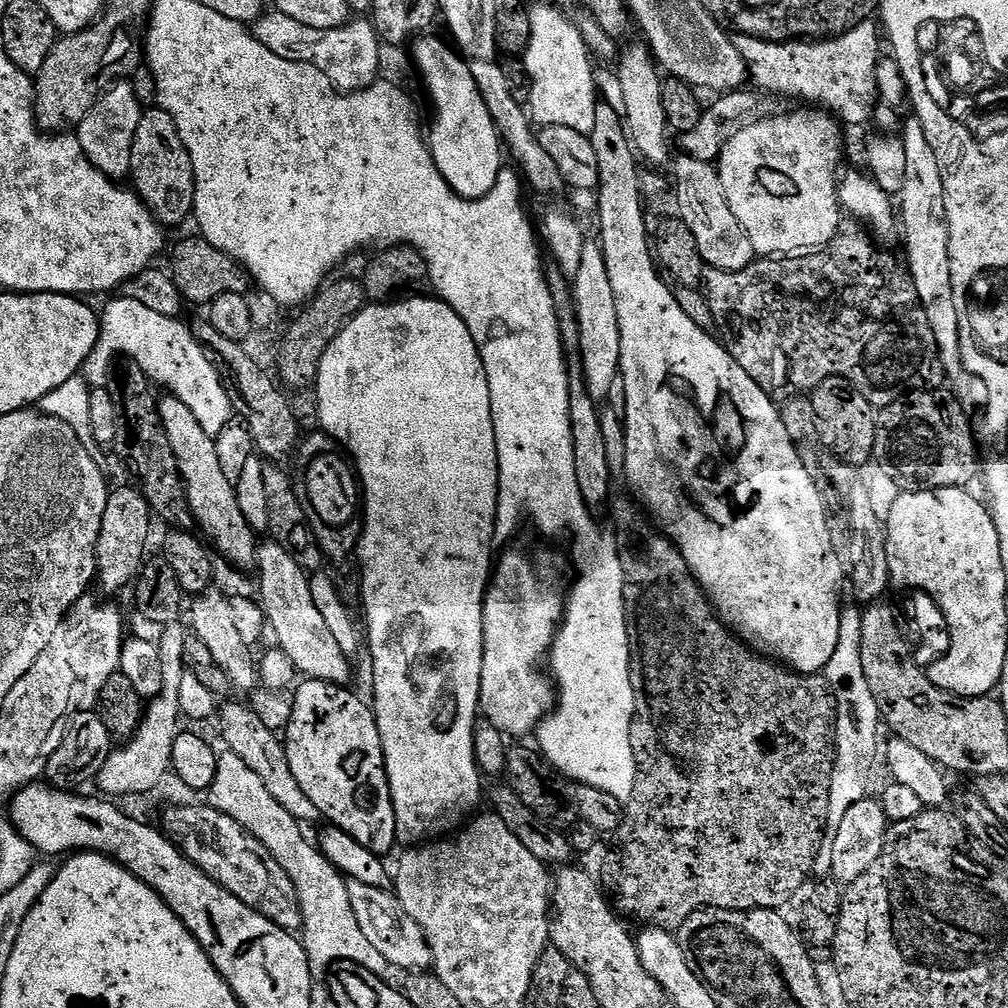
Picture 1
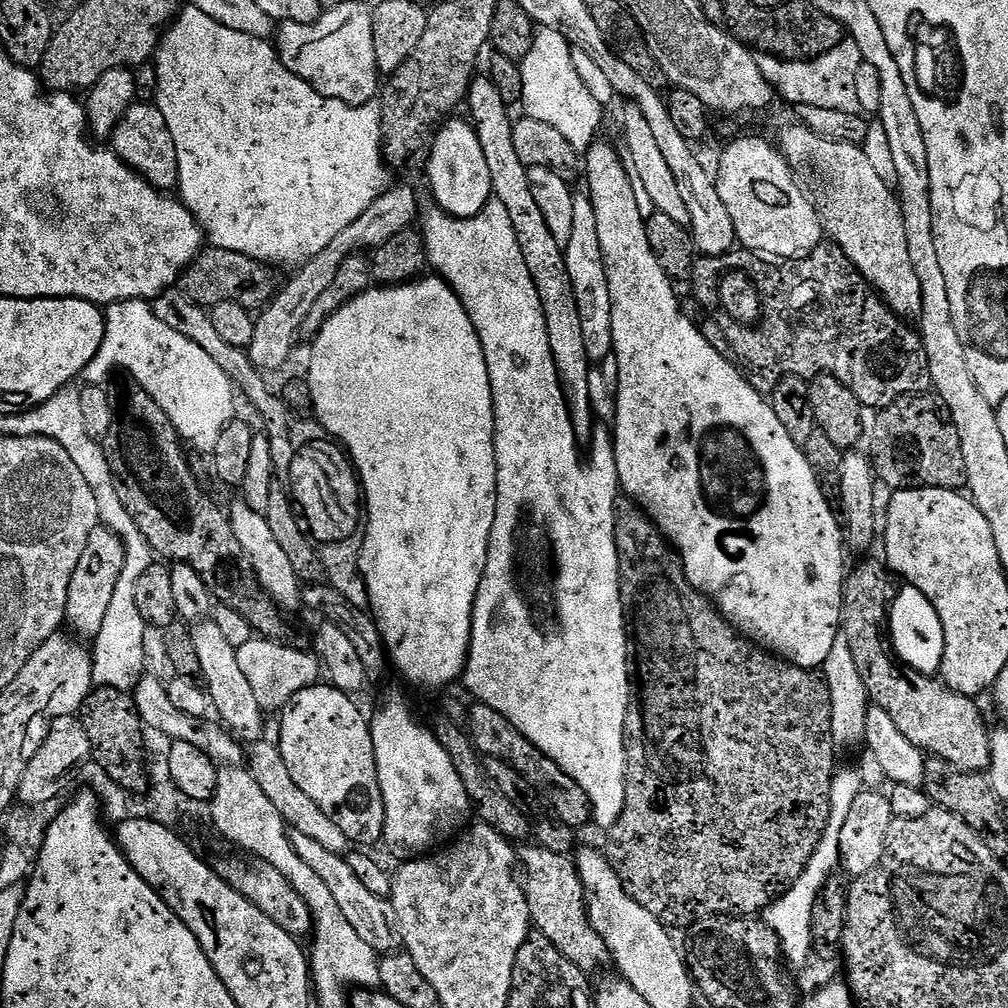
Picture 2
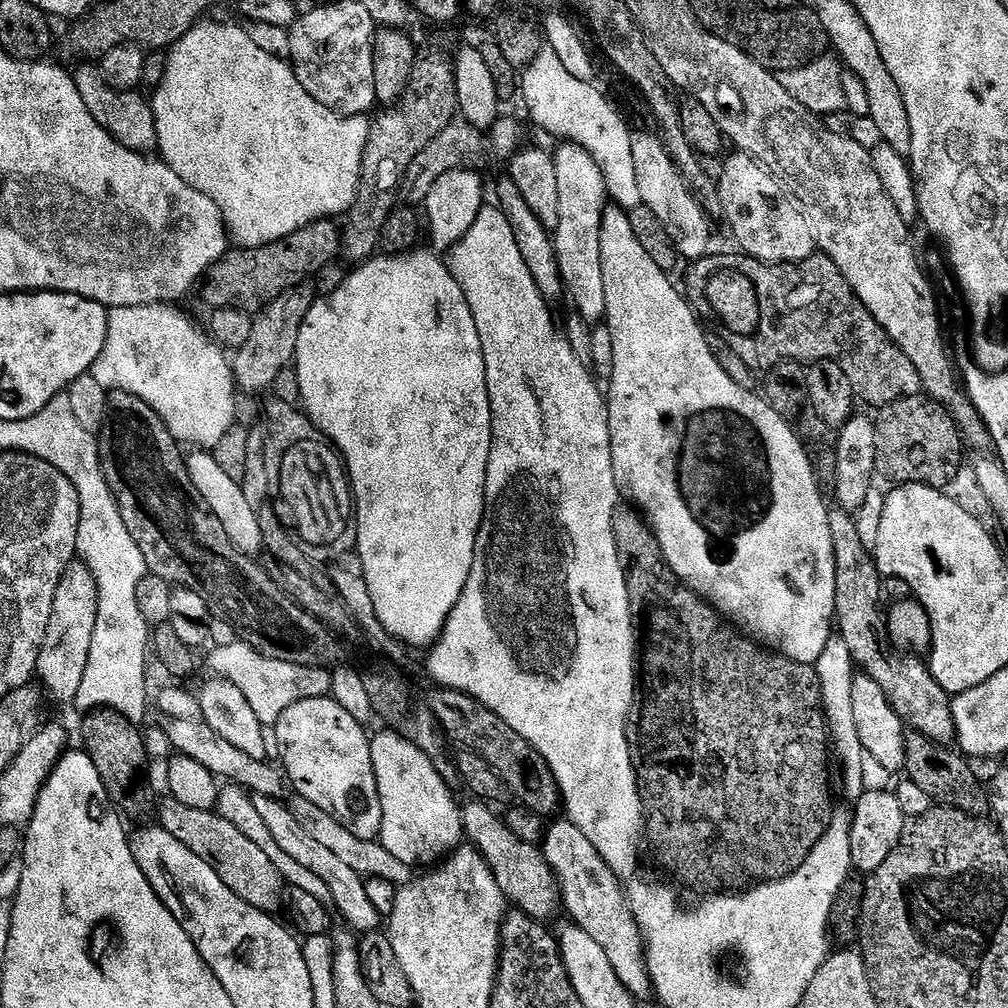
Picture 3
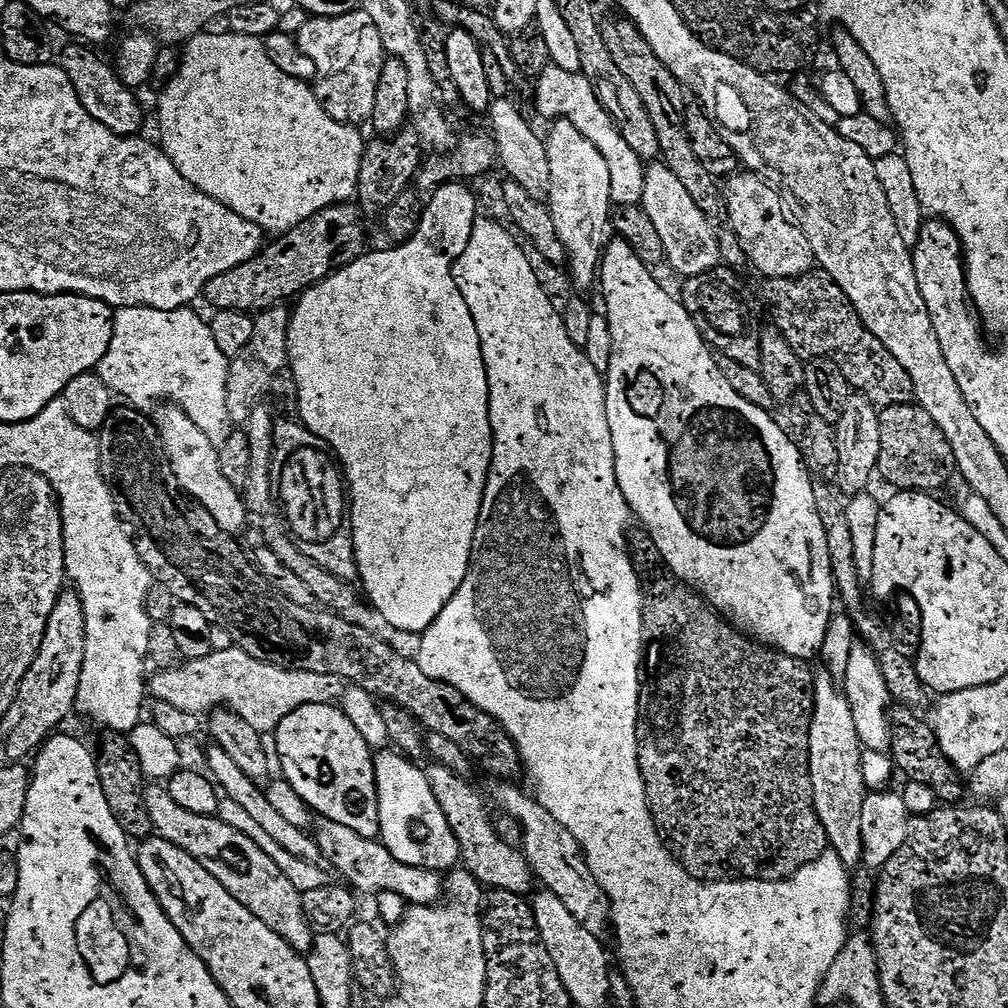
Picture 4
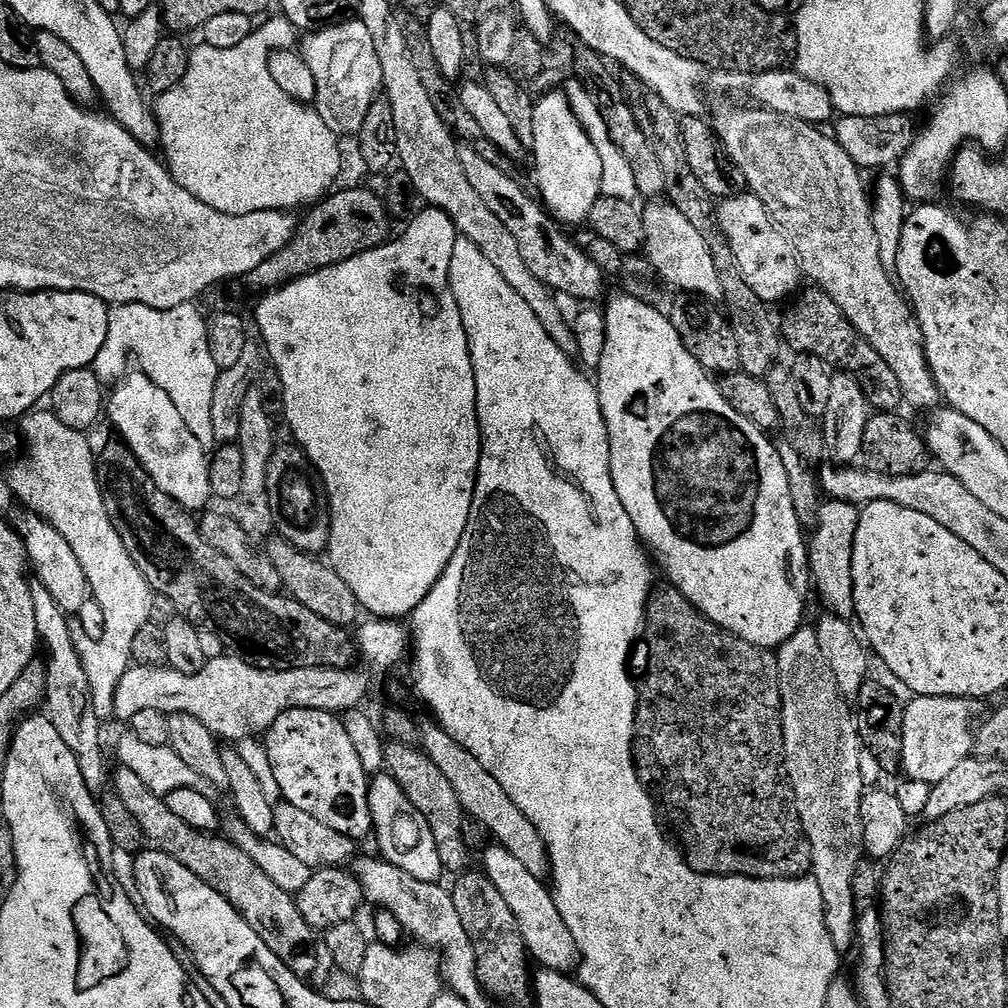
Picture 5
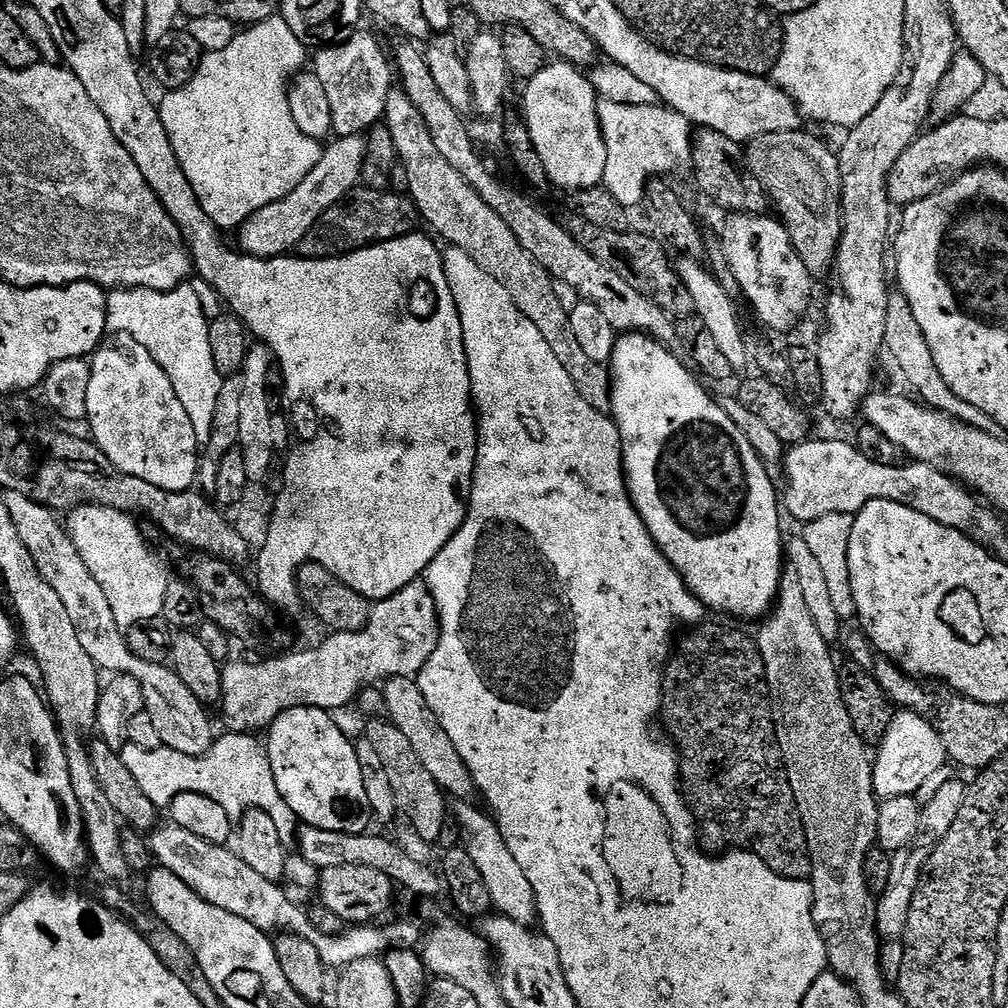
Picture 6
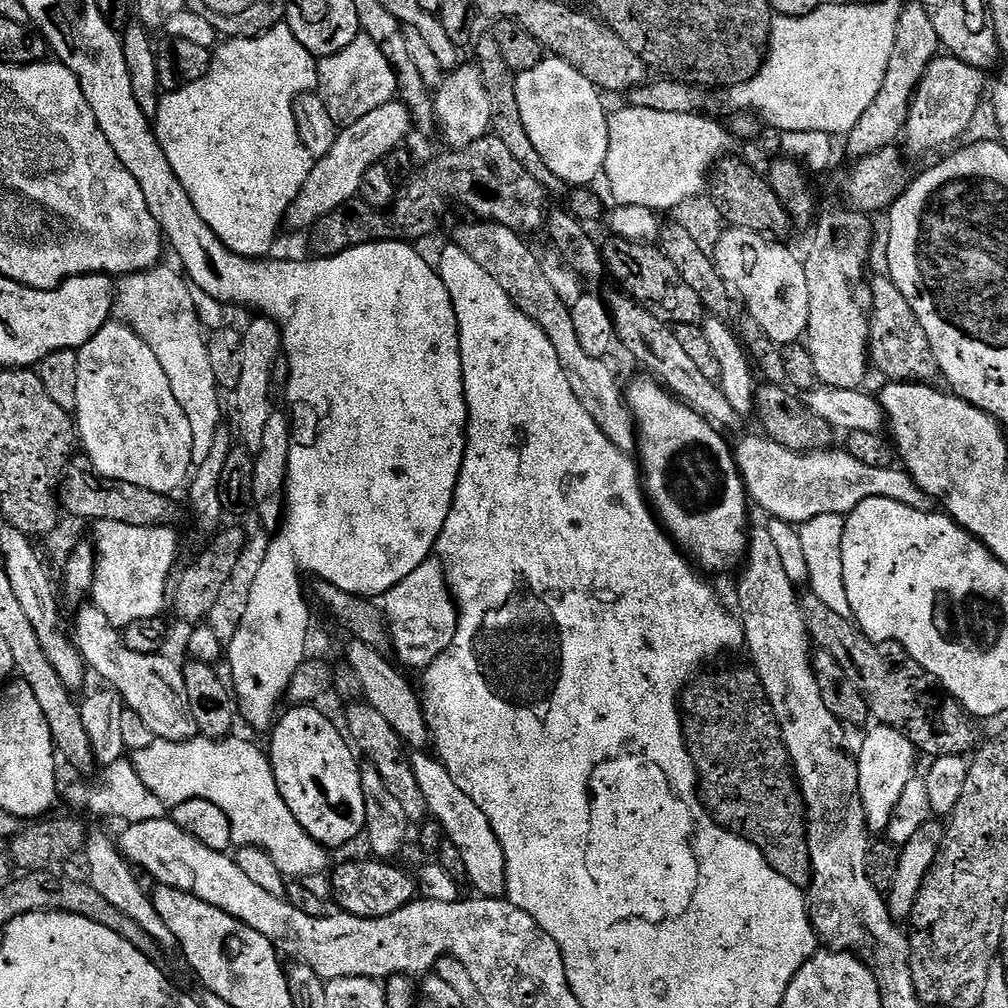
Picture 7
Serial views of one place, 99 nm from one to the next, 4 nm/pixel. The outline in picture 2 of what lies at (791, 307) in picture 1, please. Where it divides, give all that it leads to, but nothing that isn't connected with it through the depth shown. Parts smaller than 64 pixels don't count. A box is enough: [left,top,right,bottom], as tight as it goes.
[691,242,932,410]

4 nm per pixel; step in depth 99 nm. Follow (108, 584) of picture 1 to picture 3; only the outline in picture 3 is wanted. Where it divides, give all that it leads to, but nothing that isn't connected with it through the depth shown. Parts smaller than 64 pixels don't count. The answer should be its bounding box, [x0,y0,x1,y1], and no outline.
[36,562,98,701]

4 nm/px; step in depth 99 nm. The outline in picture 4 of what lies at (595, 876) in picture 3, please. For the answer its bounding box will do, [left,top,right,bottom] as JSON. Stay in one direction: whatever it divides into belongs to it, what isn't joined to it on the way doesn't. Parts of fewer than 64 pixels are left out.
[492,782,610,937]

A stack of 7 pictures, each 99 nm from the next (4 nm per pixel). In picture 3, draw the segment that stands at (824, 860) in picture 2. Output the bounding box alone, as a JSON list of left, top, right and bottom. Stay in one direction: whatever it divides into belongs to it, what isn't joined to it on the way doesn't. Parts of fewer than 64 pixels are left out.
[815,634,866,803]

